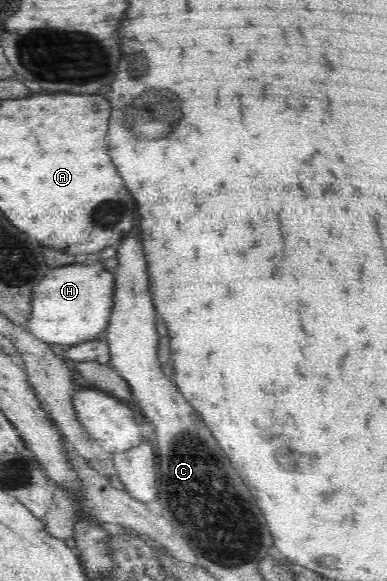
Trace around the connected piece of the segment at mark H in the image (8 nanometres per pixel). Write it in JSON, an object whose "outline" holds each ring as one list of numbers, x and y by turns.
{"outline":[[100,261,59,266,34,286,32,309,23,326,47,344,72,346,102,338,112,311,114,286,114,274,104,269]]}

